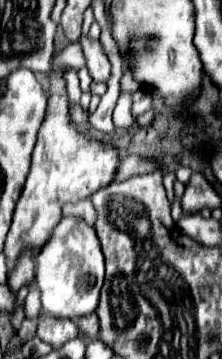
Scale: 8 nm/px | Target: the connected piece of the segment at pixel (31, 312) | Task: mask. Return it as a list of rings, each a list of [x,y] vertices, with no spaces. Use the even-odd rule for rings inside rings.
[[[32,288],[24,303],[25,319],[34,319],[40,315],[42,304],[40,299],[40,292],[36,288]]]

